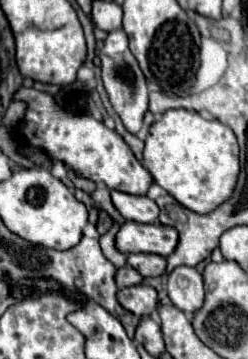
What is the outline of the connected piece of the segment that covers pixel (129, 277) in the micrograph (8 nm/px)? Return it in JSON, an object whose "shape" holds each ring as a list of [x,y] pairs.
{"shape":[[[123,266],[117,270],[117,284],[119,288],[125,288],[125,286],[137,286],[137,284],[143,284],[143,276],[131,268],[131,266]]]}

